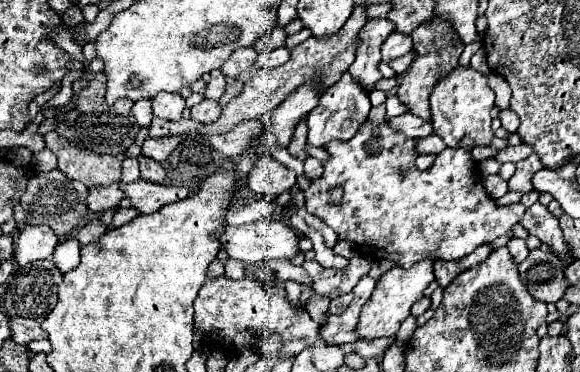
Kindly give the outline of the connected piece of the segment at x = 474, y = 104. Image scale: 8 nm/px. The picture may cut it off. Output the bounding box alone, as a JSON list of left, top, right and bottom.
[431,68,495,148]

